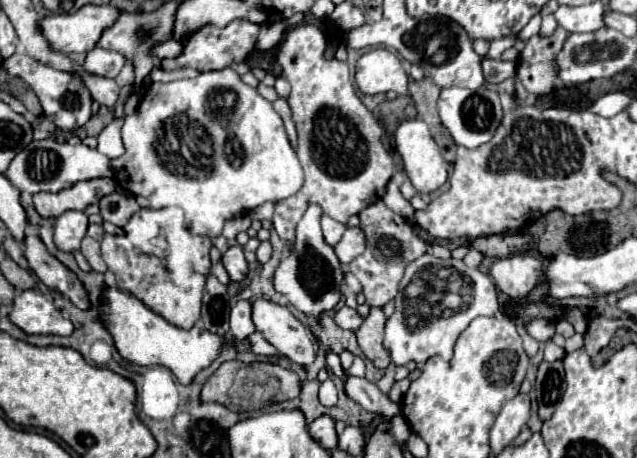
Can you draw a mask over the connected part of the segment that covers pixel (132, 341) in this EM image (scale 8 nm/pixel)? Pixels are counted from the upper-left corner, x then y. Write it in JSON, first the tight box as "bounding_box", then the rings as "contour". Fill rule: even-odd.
{"bounding_box":[98,286,250,386],"contour":[[[116,286],[102,288],[98,318],[100,318],[102,326],[108,330],[108,334],[112,336],[118,354],[126,362],[132,362],[138,366],[166,366],[178,378],[178,382],[184,386],[188,386],[200,370],[208,368],[218,358],[224,344],[232,344],[236,350],[250,348],[248,338],[244,338],[244,340],[226,338],[226,336],[212,334],[210,330],[198,328],[198,326],[194,326],[190,330],[176,328],[170,322],[166,322],[160,314],[156,314],[154,310],[144,306],[144,302],[140,302],[136,296],[122,292]]]}

